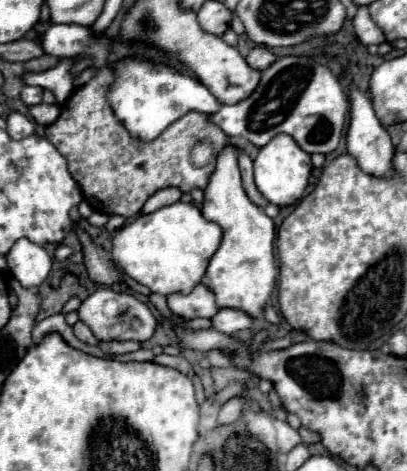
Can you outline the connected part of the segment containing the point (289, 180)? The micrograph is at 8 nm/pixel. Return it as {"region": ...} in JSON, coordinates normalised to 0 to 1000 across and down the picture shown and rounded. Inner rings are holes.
{"region":[[[678,289],[673,297],[663,297],[663,306],[639,314],[639,323],[624,340],[629,395],[634,395],[639,412],[683,442],[717,437],[747,416],[762,365],[767,365],[762,327],[742,323],[742,314],[732,314],[732,306],[722,306],[722,297],[713,297],[713,289]]]}

